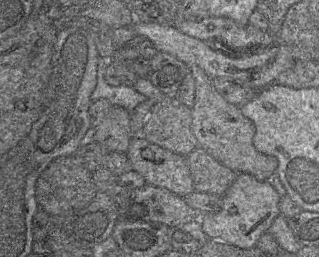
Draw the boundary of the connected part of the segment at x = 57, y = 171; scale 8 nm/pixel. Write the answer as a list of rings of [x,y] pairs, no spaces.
[[[73,156],[54,159],[40,174],[35,184],[35,197],[41,210],[48,215],[60,215],[69,210],[83,209],[93,200],[98,192],[92,172],[79,163]]]

